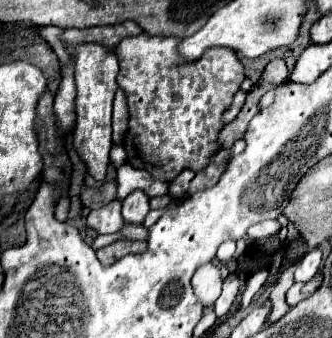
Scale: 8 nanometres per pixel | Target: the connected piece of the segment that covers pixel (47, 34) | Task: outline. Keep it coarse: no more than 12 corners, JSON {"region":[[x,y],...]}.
{"region":[[43,26],[39,34],[51,44],[61,64],[69,54],[59,40],[61,30],[57,26]]}

